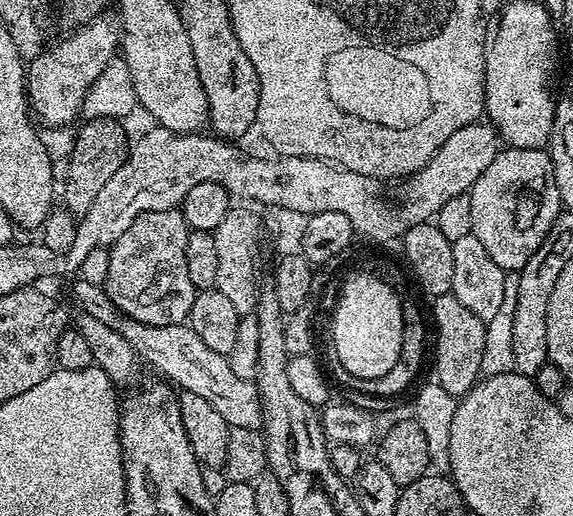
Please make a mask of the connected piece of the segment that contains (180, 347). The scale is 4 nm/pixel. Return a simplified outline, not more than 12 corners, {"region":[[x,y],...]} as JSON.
{"region":[[79,277],[82,312],[125,337],[144,364],[241,429],[263,426],[252,380],[190,325],[133,321],[106,286]]}

